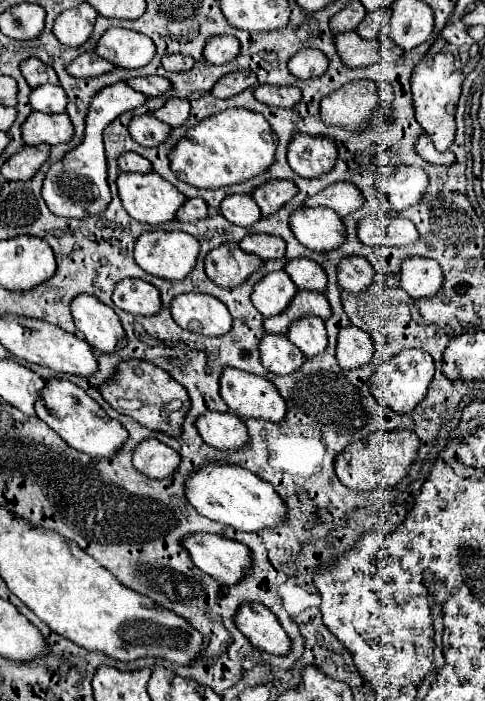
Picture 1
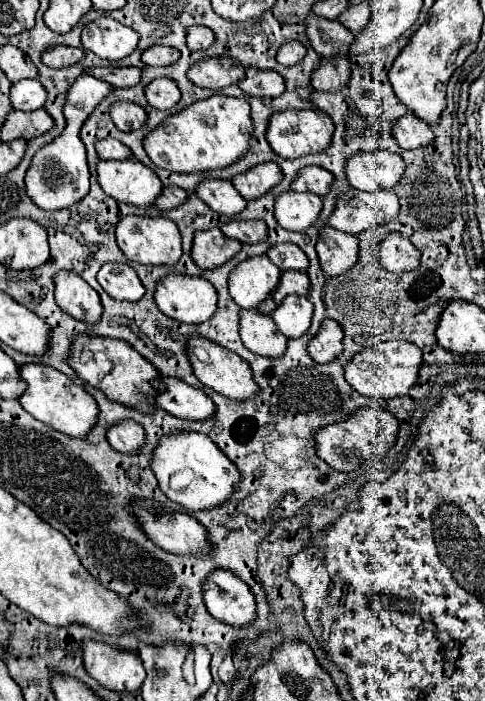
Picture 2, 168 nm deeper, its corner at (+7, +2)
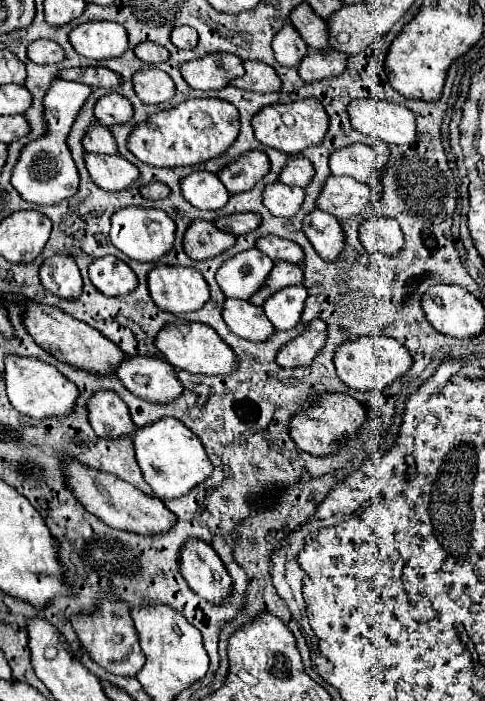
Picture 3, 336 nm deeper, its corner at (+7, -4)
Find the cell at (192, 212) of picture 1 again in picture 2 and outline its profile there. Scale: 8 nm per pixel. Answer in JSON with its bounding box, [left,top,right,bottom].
[155,186,187,210]

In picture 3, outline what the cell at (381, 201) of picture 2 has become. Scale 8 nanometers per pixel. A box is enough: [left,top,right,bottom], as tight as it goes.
[317,176,373,222]

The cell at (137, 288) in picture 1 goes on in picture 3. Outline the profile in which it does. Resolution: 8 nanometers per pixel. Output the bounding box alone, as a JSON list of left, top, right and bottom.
[89,256,137,296]

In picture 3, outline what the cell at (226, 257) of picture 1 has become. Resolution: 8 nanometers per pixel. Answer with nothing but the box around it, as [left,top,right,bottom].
[183,222,235,260]

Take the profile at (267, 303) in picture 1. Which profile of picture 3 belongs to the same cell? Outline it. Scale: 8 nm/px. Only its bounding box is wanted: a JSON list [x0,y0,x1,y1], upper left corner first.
[217,248,275,300]

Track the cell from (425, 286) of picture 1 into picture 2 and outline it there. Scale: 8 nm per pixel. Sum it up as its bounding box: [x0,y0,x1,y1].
[379,232,419,272]

